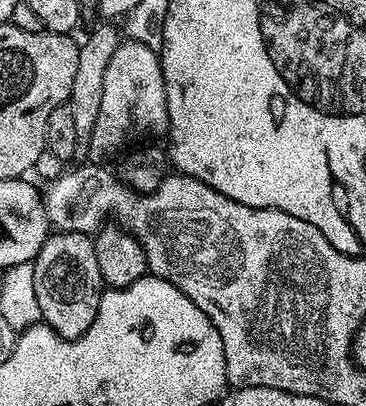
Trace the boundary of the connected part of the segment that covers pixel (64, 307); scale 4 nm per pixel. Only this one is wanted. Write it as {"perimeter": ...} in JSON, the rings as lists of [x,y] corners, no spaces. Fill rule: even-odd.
{"perimeter":[[[79,232],[50,233],[32,264],[35,272],[35,297],[39,300],[41,322],[50,326],[61,338],[83,336],[87,328],[91,328],[95,312],[99,312],[99,300],[103,293],[93,238]]]}

